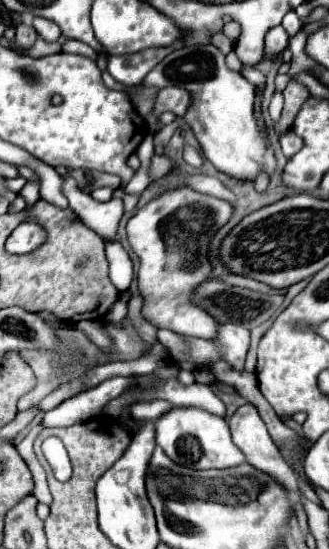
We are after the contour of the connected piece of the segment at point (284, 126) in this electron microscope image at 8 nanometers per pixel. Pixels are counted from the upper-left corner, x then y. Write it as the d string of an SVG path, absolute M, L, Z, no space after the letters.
M292 81L286 89L284 89L284 109L282 109L282 117L280 121L274 125L278 135L284 135L286 131L290 131L292 127L292 119L296 117L296 113L300 111L302 103L310 97L308 89L296 81Z

